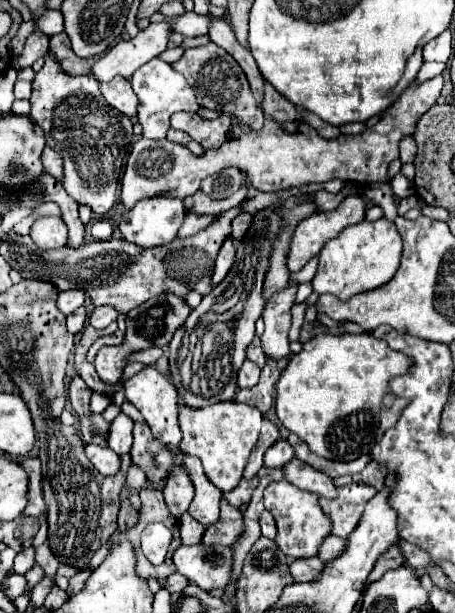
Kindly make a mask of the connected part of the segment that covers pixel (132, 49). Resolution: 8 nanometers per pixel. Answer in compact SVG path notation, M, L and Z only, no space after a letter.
M153 18L151 24L135 38L121 40L111 50L107 50L105 56L93 64L93 76L99 82L109 82L115 76L131 78L139 66L167 50L171 32L173 30L167 20Z

